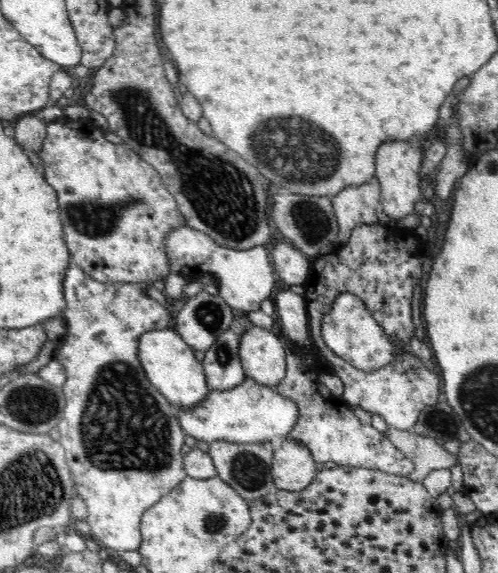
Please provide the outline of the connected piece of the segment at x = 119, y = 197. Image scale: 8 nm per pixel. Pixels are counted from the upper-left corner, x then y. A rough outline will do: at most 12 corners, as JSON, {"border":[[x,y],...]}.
{"border":[[90,118],[46,124],[69,264],[161,284],[186,226],[154,167]]}

